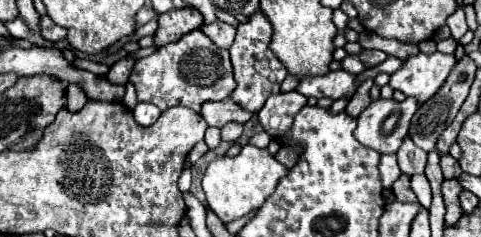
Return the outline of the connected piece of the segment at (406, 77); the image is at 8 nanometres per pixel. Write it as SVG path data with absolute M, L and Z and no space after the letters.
M420 52L416 56L410 56L402 64L402 68L392 74L390 86L394 90L404 92L404 96L424 104L440 90L440 86L446 82L448 74L452 72L454 64L456 64L456 58L450 54Z

